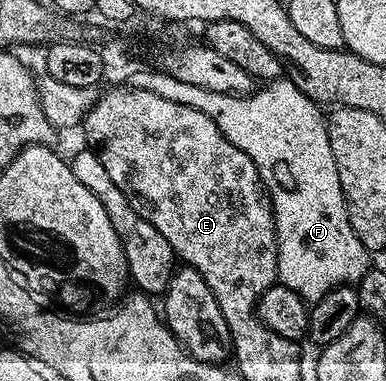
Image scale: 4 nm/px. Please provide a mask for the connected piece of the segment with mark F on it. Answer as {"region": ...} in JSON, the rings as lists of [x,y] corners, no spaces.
{"region":[[[284,79],[282,84],[283,88],[275,88],[279,86],[264,87],[267,89],[263,93],[260,91],[250,98],[224,96],[221,92],[204,92],[199,90],[194,93],[196,96],[188,95],[185,103],[197,110],[201,110],[205,114],[209,114],[209,118],[213,118],[217,122],[221,134],[225,134],[225,138],[229,138],[229,142],[233,142],[233,146],[237,146],[239,150],[245,150],[245,154],[249,154],[249,158],[253,158],[253,166],[257,166],[260,181],[265,182],[266,191],[269,193],[269,202],[275,214],[275,233],[279,243],[279,257],[277,258],[278,283],[285,285],[289,290],[299,288],[299,296],[302,300],[314,302],[321,299],[330,288],[346,282],[358,281],[360,276],[365,275],[369,267],[369,261],[367,261],[369,253],[366,246],[359,241],[353,226],[347,220],[347,199],[343,197],[343,191],[341,190],[341,178],[337,174],[337,162],[333,162],[333,146],[329,146],[329,134],[327,133],[323,136],[323,133],[327,131],[327,121],[324,113],[319,113],[320,105],[312,100],[310,96],[306,96],[296,86],[294,79]]]}

